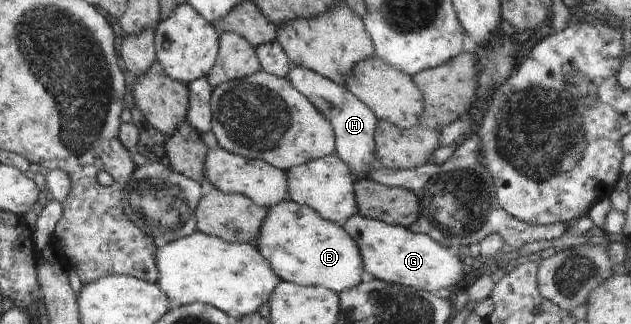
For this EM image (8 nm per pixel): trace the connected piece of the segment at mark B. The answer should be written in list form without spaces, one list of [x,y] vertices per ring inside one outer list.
[[[289,199],[271,206],[254,243],[280,280],[297,286],[323,287],[336,293],[361,282],[363,260],[355,240],[340,223],[321,218],[309,206],[295,204]]]

